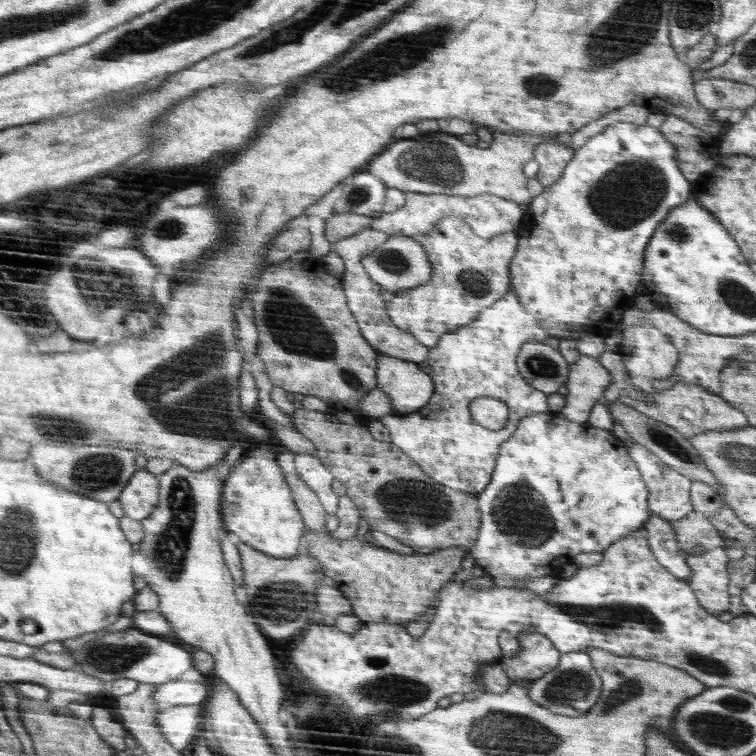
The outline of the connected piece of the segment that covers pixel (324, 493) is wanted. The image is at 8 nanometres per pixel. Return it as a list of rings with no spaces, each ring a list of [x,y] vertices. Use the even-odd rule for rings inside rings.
[[[295,453],[295,471],[316,494],[328,516],[338,510],[338,496],[331,490],[333,474],[324,466],[317,455]]]

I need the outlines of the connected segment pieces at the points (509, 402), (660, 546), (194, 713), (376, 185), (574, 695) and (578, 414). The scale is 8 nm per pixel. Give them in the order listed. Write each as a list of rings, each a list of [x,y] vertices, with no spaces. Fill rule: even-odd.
[[[509,290],[492,307],[482,311],[473,323],[446,333],[445,336],[442,336],[437,347],[429,350],[424,364],[430,366],[428,373],[436,384],[436,390],[430,402],[412,414],[401,417],[390,414],[383,416],[379,421],[389,430],[391,443],[398,445],[398,448],[417,461],[436,482],[477,498],[492,482],[500,445],[516,433],[521,420],[526,416],[549,412],[548,395],[540,389],[534,388],[521,375],[517,365],[521,348],[530,342],[555,344],[555,341],[553,333],[546,332],[545,328],[540,328],[536,317],[526,311],[525,305],[521,303],[517,293],[514,290]],[[482,396],[502,400],[508,406],[508,423],[502,430],[494,431],[486,428],[485,425],[478,424],[473,419],[470,404],[473,404],[474,400],[481,399]]]
[[[650,514],[649,522],[646,522],[647,543],[657,561],[679,580],[688,583],[693,569],[688,565],[686,551],[681,549],[681,543],[677,539],[677,531],[665,517]]]
[[[202,705],[160,707],[155,715],[159,732],[168,744],[178,750],[189,749],[204,730]]]
[[[364,170],[344,181],[342,192],[334,202],[334,214],[350,213],[371,219],[374,212],[381,212],[387,186],[378,176]]]
[[[572,651],[562,654],[556,668],[552,668],[542,678],[532,682],[527,694],[550,713],[578,717],[586,715],[597,704],[601,696],[603,681],[603,675],[594,670],[587,652]]]
[[[582,354],[569,365],[567,378],[568,402],[559,414],[566,420],[586,423],[592,407],[602,400],[604,390],[613,382],[612,374],[599,360]]]

